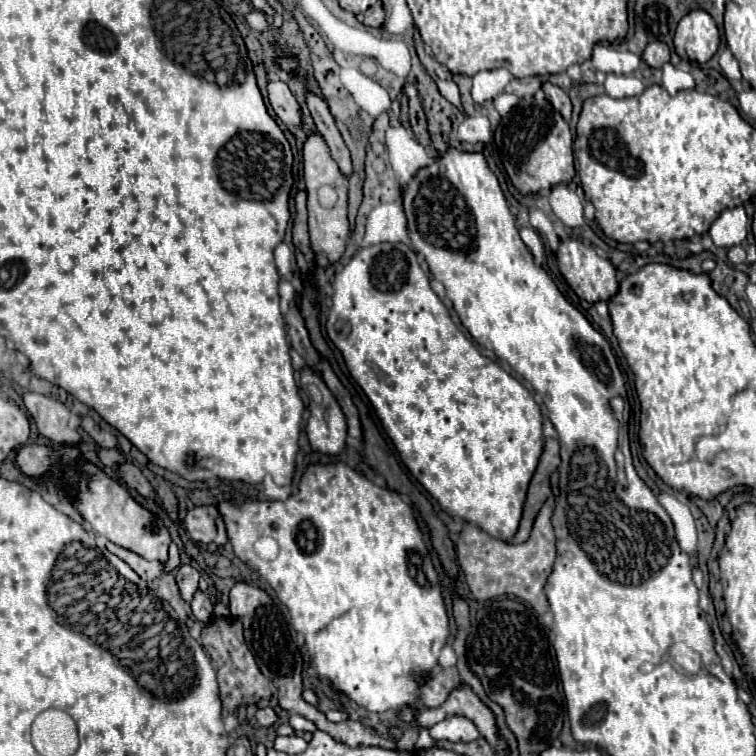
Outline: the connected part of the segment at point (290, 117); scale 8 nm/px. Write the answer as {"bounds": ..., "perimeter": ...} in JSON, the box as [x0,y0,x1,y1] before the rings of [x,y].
{"bounds":[268,78,300,124],"perimeter":[[[268,78],[268,100],[274,108],[274,112],[278,114],[278,118],[286,124],[300,124],[300,106],[296,102],[296,98],[292,96],[292,92],[288,90],[288,86],[280,80],[272,80]]]}

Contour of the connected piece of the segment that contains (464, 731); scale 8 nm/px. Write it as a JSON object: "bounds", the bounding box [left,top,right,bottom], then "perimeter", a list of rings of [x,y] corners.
{"bounds":[430,718,480,742],"perimeter":[[[446,718],[430,728],[430,736],[434,740],[450,740],[450,742],[470,742],[480,736],[474,722],[468,718]]]}

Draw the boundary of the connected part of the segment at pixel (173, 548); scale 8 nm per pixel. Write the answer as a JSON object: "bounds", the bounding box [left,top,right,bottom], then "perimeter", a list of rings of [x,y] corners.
{"bounds":[164,542,180,574],"perimeter":[[[172,542],[170,544],[170,558],[168,558],[168,562],[166,562],[166,566],[164,566],[164,574],[170,574],[170,572],[174,572],[176,568],[180,566],[180,556],[178,556],[178,546]]]}

